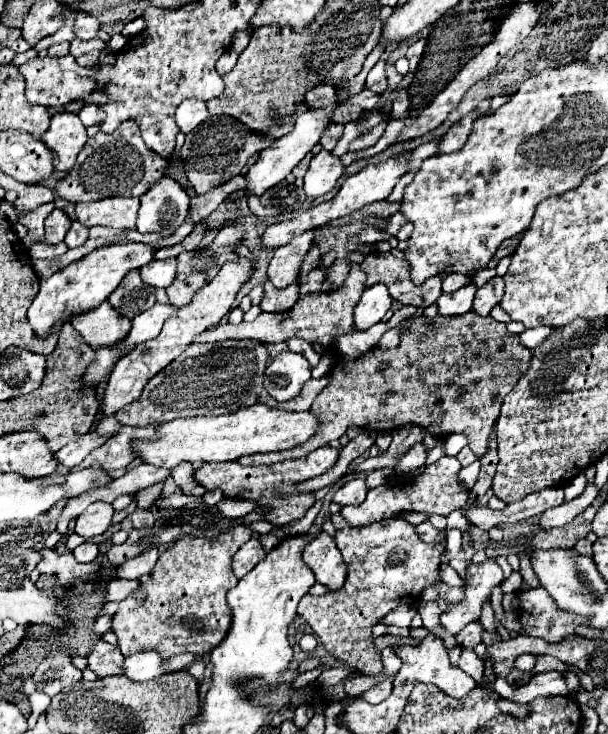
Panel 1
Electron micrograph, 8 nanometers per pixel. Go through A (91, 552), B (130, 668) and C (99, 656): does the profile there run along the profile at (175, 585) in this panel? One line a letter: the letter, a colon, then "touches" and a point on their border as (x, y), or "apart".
A: apart
B: touches (147, 651)
C: touches (120, 650)

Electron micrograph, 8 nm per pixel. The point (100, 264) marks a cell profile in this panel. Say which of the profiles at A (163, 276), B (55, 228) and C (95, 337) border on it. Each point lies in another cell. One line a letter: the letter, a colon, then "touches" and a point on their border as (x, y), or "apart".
A: touches (146, 263)
B: apart
C: touches (87, 311)

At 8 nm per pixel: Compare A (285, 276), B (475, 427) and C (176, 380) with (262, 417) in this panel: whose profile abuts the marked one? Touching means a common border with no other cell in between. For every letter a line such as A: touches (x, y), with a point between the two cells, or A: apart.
A: apart
B: touches (290, 448)
C: touches (235, 411)

